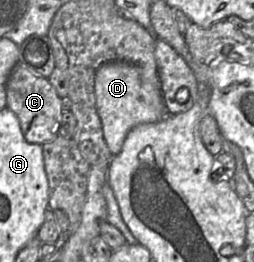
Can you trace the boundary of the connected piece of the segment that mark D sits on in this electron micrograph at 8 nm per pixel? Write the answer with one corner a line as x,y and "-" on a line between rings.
107,62
97,69
95,96
104,139
113,156
121,151
126,135
133,127
157,122
167,115
161,89
143,84
139,70
127,62

